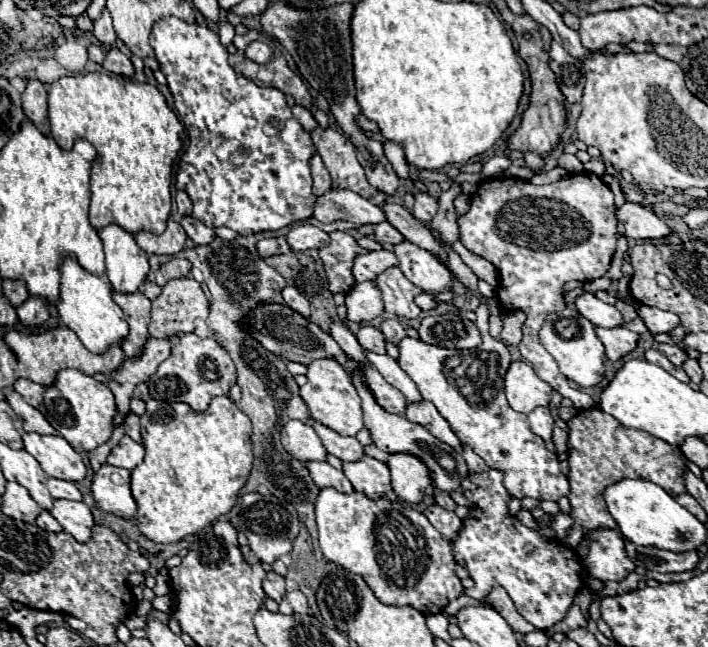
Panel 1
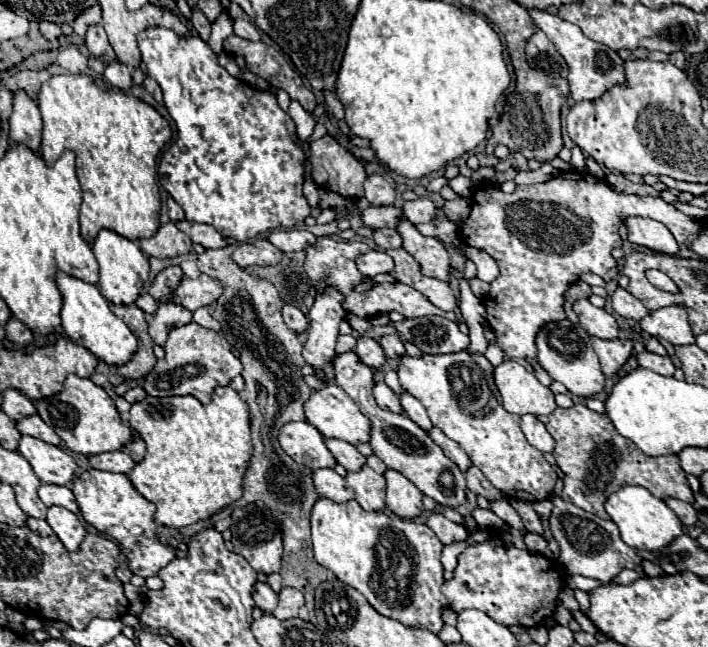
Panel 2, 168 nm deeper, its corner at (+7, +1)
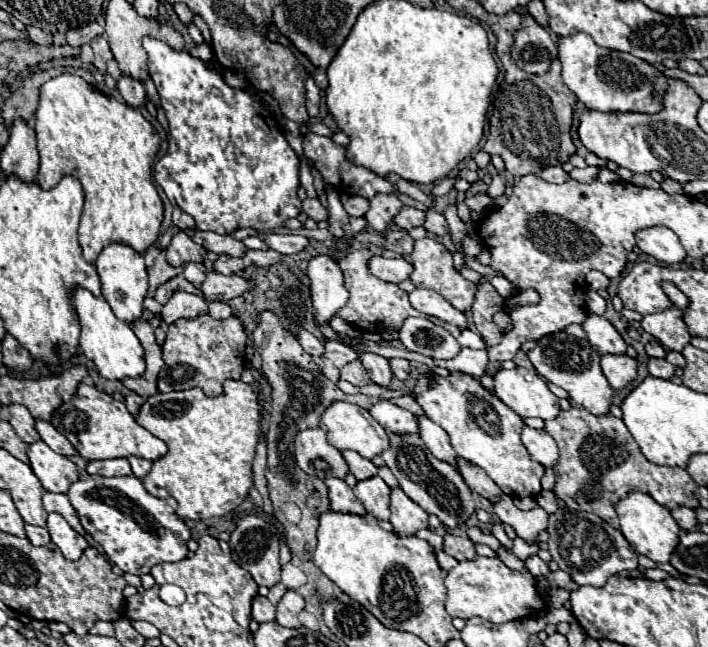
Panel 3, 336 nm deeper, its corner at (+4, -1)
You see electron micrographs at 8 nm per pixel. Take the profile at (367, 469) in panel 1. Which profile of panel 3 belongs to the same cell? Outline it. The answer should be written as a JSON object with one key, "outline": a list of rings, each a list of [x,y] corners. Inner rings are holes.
{"outline":[[[372,477],[366,481],[358,481],[354,487],[354,495],[362,501],[366,511],[376,519],[388,521],[390,517],[390,493],[388,485],[380,477]]]}

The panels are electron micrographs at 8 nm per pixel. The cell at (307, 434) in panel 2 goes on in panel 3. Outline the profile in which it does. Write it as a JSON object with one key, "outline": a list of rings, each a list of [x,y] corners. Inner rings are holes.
{"outline":[[[306,429],[296,435],[294,457],[300,469],[308,475],[328,479],[344,479],[348,475],[348,465],[342,453],[326,441],[324,429]]]}

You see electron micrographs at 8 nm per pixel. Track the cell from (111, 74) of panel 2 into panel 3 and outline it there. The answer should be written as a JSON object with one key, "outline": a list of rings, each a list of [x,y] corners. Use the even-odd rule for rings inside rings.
{"outline":[[[122,75],[118,79],[118,91],[120,95],[124,97],[124,101],[130,105],[130,107],[142,107],[146,103],[146,91],[144,91],[144,85],[136,79],[130,79],[128,75]]]}

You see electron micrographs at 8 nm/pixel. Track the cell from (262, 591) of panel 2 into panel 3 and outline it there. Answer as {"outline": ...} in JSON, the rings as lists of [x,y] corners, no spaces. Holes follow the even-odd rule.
{"outline":[[[256,595],[252,601],[252,619],[256,623],[268,623],[274,621],[274,617],[276,617],[276,607],[268,601],[268,597]]]}

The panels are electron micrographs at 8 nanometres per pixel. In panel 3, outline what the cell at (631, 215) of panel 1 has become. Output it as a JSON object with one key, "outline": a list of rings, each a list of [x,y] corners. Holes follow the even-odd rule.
{"outline":[[[650,227],[636,233],[636,245],[656,261],[662,261],[666,265],[680,263],[686,257],[684,247],[680,245],[680,239],[674,231],[668,227]]]}

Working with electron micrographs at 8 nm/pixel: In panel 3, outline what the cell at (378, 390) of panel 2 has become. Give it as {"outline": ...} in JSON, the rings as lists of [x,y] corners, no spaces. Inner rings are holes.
{"outline":[[[378,401],[372,409],[370,409],[372,417],[386,429],[386,433],[390,435],[406,435],[406,433],[418,433],[418,419],[398,407],[398,405],[392,405],[390,401]]]}

